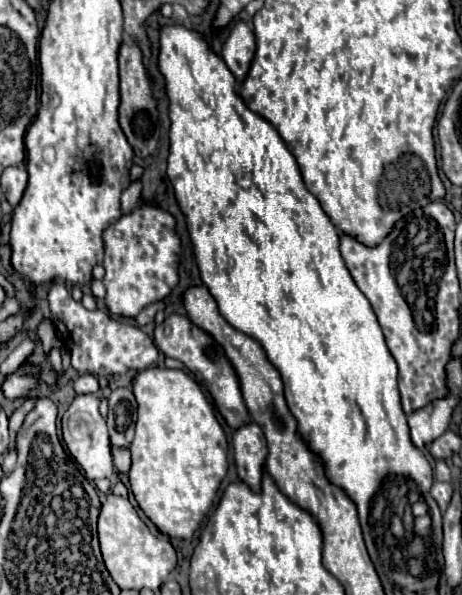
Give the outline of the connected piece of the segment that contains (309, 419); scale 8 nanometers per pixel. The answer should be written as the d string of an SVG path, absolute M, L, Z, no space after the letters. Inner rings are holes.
M164 25L160 27L160 53L158 53L158 69L164 77L166 83L166 95L168 95L168 117L170 117L170 157L168 157L168 177L172 181L178 205L186 217L188 223L188 233L194 245L194 255L200 267L200 277L202 283L210 289L212 297L216 299L216 303L220 303L220 313L222 317L238 331L254 337L266 351L270 363L280 371L282 381L284 381L284 393L286 393L286 401L290 405L290 411L294 413L294 417L298 419L298 433L306 437L306 441L310 441L310 447L316 453L322 453L322 457L326 457L326 473L330 473L330 481L334 481L336 485L342 485L342 489L346 489L346 493L350 493L352 501L358 505L358 517L364 541L367 547L369 556L376 563L376 543L372 537L372 527L368 523L370 517L370 499L374 497L374 493L378 491L378 487L384 483L386 477L390 475L400 475L400 477L410 477L412 481L416 481L420 493L424 497L425 503L430 507L430 517L432 517L432 539L436 541L438 557L442 557L440 565L444 568L444 557L442 554L442 513L438 509L438 504L430 495L430 489L433 483L433 471L430 463L422 451L418 451L412 441L410 441L410 431L406 425L406 415L402 411L400 405L400 393L398 393L398 369L396 369L396 361L390 355L386 343L384 343L384 335L382 329L376 321L376 315L368 303L368 299L364 297L364 293L356 287L350 271L346 269L346 263L340 255L338 249L338 231L334 227L334 223L330 221L330 217L324 213L324 209L318 205L318 199L306 189L296 157L288 151L286 143L282 141L282 137L278 135L278 131L274 129L274 125L270 125L264 117L260 117L258 113L250 111L246 107L246 103L242 101L242 97L236 91L236 79L232 75L232 71L228 69L228 65L224 63L224 59L220 55L216 55L212 51L212 47L208 45L208 41L204 39L202 33L186 29L184 25Z

